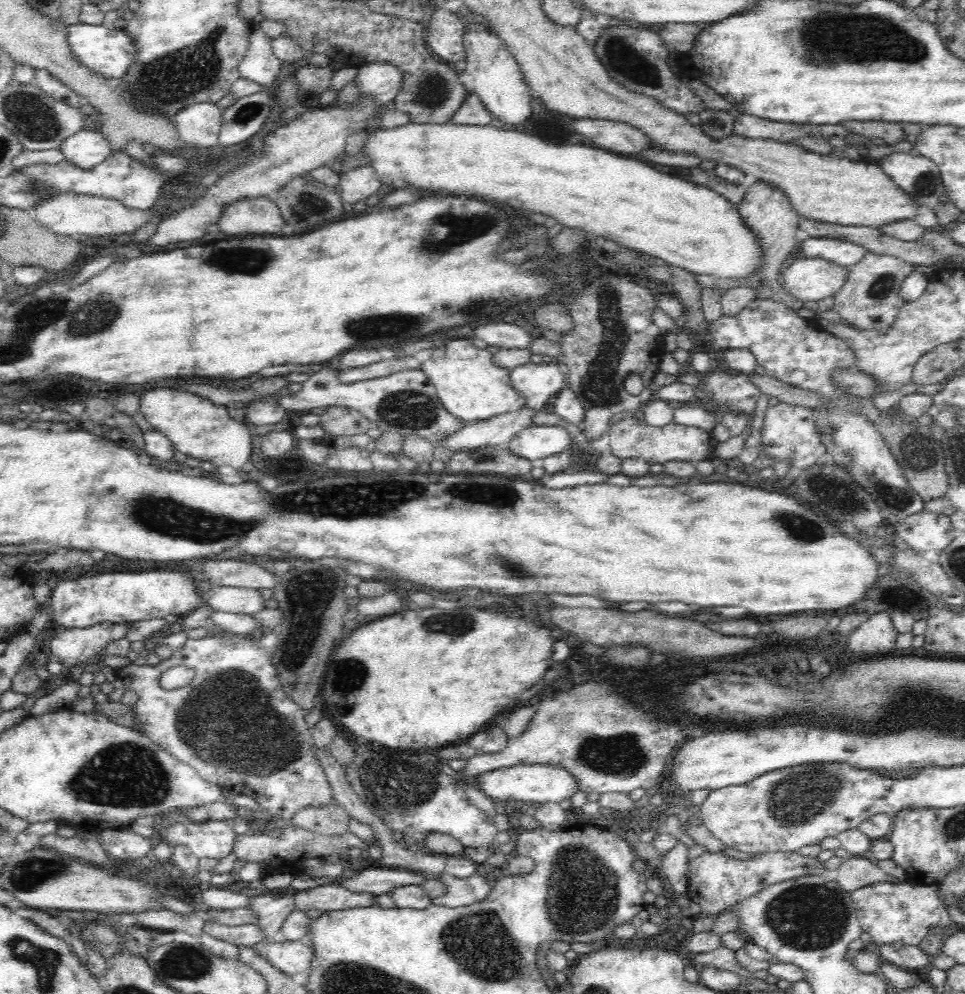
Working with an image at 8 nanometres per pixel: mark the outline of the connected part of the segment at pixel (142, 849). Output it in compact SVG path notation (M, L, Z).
M107 829L98 832L96 836L101 848L118 860L143 859L152 853L150 840L137 836L127 829Z

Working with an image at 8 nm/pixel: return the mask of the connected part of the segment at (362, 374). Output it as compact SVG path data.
M412 356L392 358L391 360L380 360L364 367L352 368L346 372L338 372L337 378L342 384L350 384L384 377L402 370L419 369L420 366L421 364Z

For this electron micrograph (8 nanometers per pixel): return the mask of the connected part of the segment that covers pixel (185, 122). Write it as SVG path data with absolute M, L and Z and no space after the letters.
M192 104L176 114L174 125L185 146L208 148L219 144L223 110L215 104Z

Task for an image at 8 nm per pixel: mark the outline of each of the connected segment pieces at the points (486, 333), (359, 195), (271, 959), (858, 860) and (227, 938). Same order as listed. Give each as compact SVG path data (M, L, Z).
M499 320L484 322L474 328L471 335L489 346L498 346L500 349L528 349L534 336L514 323Z
M356 167L340 176L337 190L344 206L354 206L358 202L364 202L366 198L374 196L382 186L372 167Z
M280 942L270 944L264 958L272 967L288 977L309 970L313 958L313 948L301 942Z
M867 855L843 860L836 874L837 884L846 892L853 892L878 882L900 882L893 874L888 875L882 871Z
M208 923L204 925L203 932L220 942L226 942L238 948L242 948L242 946L254 947L264 938L262 931L250 923L240 926Z

